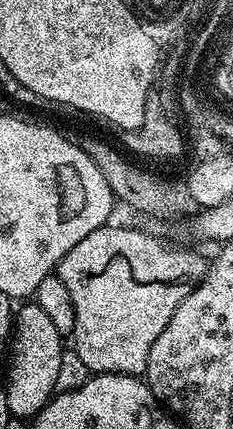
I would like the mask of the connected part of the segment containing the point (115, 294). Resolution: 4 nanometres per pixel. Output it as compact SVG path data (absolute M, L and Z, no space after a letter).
M105 226L86 234L62 258L55 275L66 282L76 311L76 356L92 374L117 372L139 377L148 365L150 346L174 310L204 281L209 261L188 248L175 248L136 228Z

